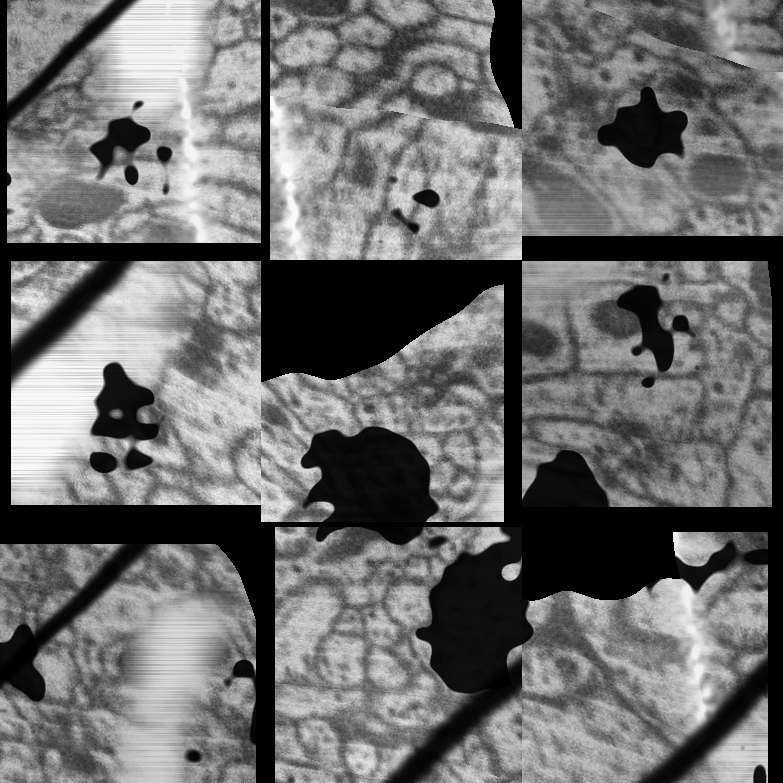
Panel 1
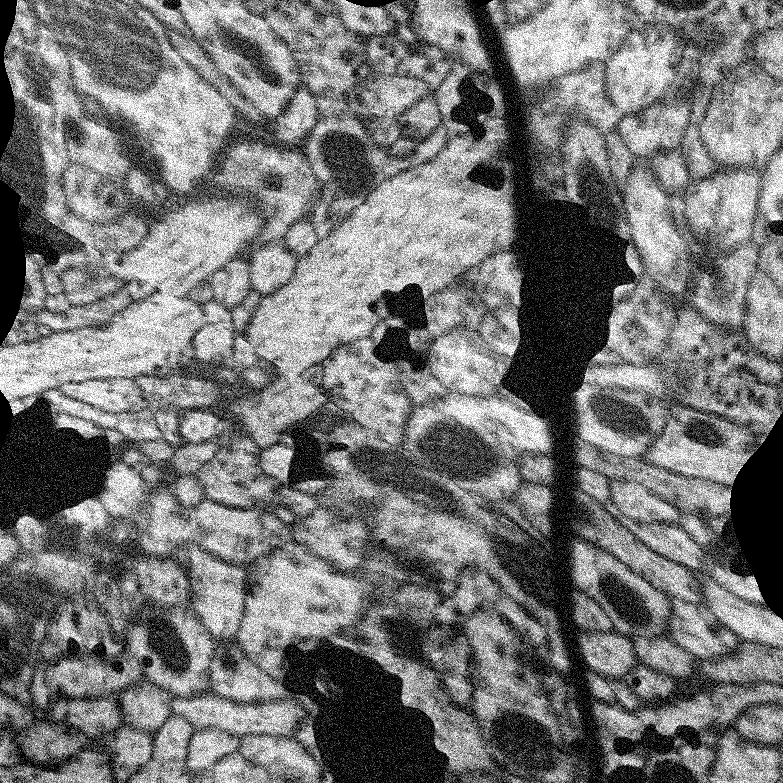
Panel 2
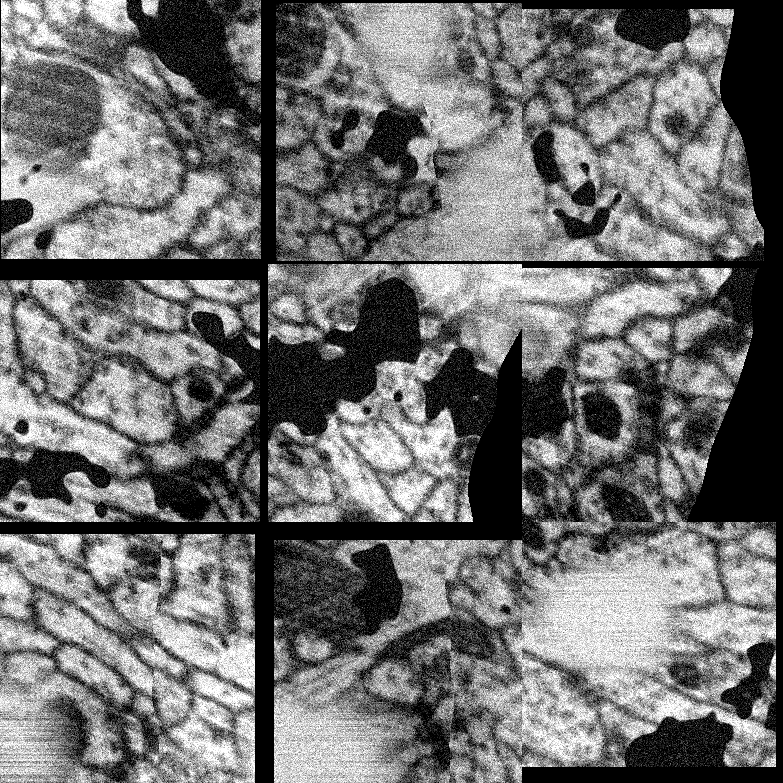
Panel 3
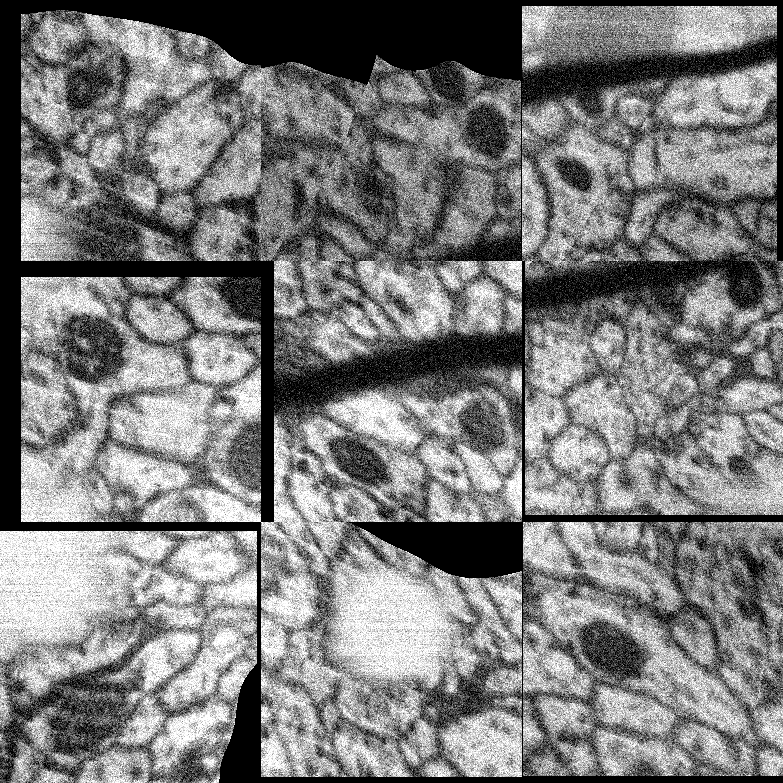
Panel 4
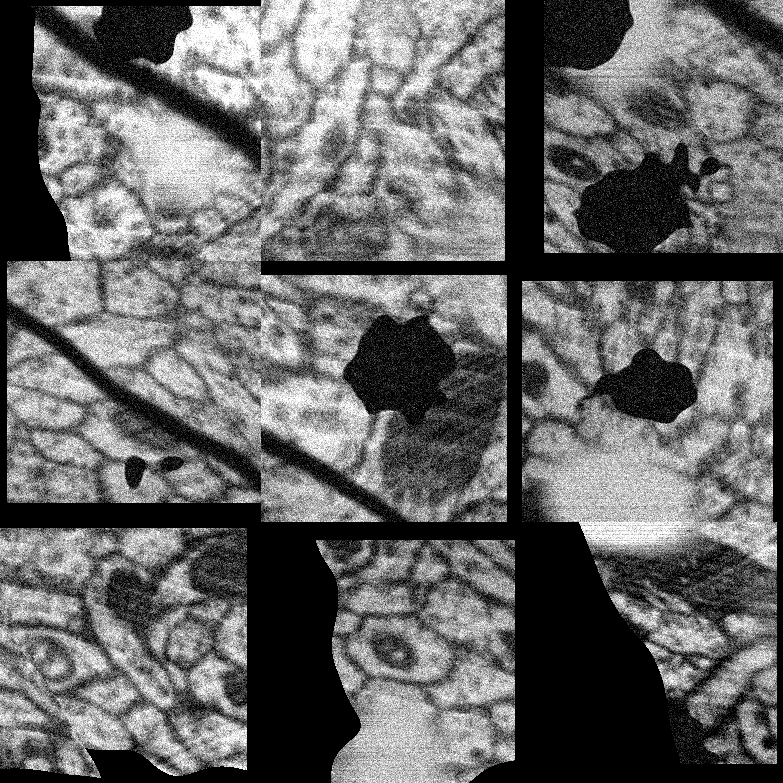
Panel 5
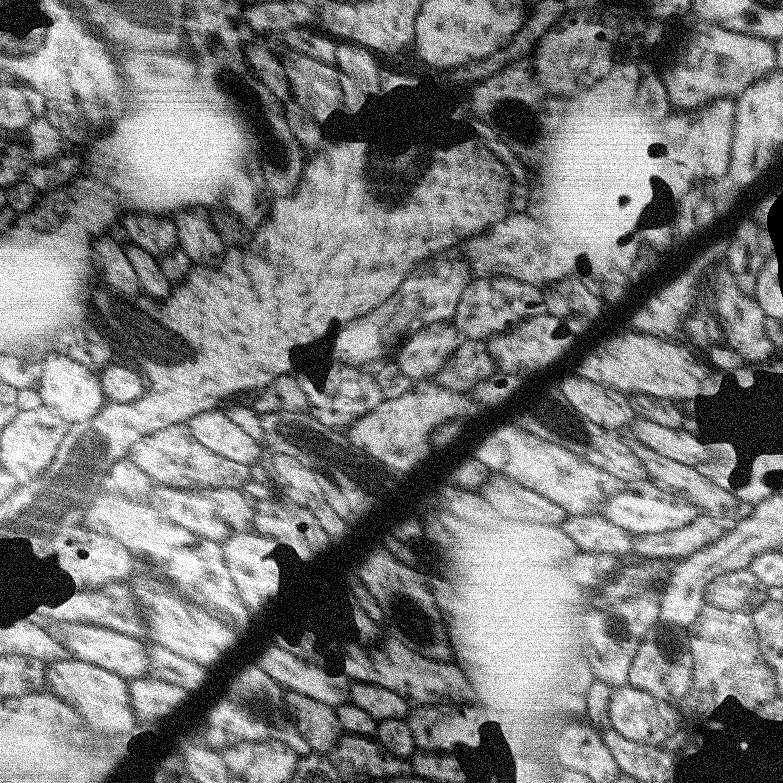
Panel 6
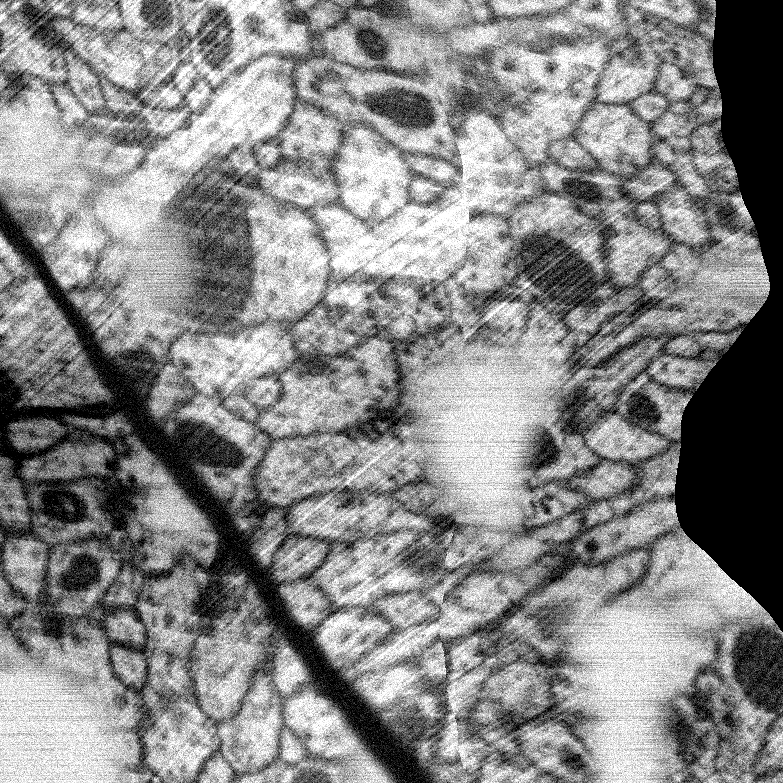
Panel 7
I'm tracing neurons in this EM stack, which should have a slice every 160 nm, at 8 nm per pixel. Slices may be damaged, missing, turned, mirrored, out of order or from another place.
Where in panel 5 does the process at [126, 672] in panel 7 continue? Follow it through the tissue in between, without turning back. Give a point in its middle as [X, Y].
[623, 351]

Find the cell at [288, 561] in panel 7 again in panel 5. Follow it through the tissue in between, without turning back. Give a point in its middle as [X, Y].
[36, 409]

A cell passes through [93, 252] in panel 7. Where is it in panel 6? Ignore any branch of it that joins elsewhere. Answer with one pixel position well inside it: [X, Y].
[201, 239]

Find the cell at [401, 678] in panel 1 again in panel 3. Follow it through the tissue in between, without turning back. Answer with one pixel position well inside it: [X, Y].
[353, 243]

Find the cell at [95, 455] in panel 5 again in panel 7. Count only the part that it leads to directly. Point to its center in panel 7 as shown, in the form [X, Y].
[298, 603]

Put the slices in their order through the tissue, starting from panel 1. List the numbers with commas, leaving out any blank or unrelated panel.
1, 2, 6, 3, 5, 4, 7

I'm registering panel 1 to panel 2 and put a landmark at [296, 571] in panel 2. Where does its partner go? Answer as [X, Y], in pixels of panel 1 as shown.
[211, 354]

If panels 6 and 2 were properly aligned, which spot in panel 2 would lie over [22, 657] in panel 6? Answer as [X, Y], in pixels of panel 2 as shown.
[52, 732]

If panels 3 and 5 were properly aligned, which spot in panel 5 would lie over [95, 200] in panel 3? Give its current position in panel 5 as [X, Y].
[479, 497]

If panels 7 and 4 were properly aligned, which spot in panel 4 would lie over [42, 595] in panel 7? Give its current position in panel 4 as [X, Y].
[578, 558]

